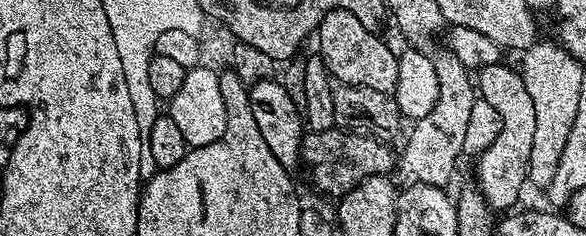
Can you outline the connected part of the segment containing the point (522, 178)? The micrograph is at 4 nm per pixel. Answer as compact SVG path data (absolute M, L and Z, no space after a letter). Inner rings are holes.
M506 62L481 68L475 77L475 87L478 96L494 107L502 121L495 141L478 156L477 185L493 210L507 211L517 205L515 203L521 195L523 185L526 186L528 182L538 113L531 99L531 93L527 90L525 79L514 66L511 68Z

